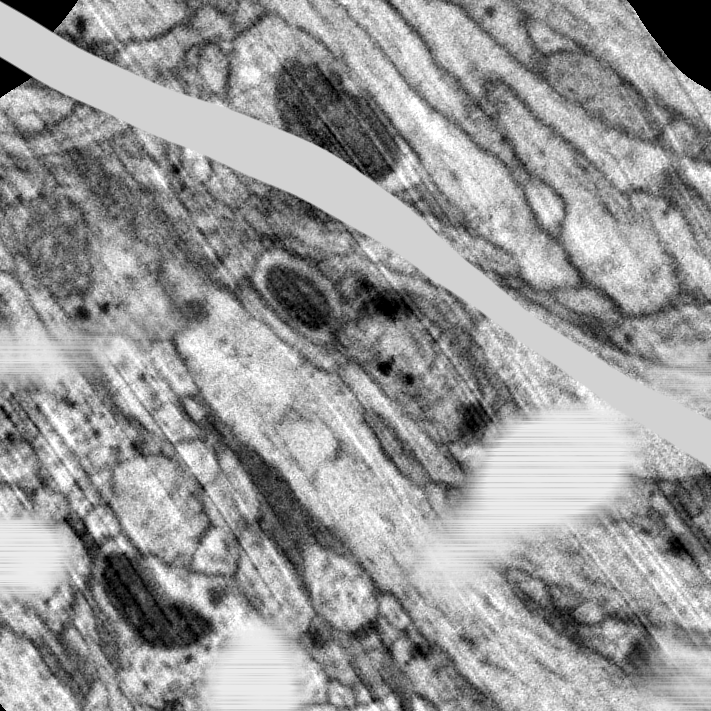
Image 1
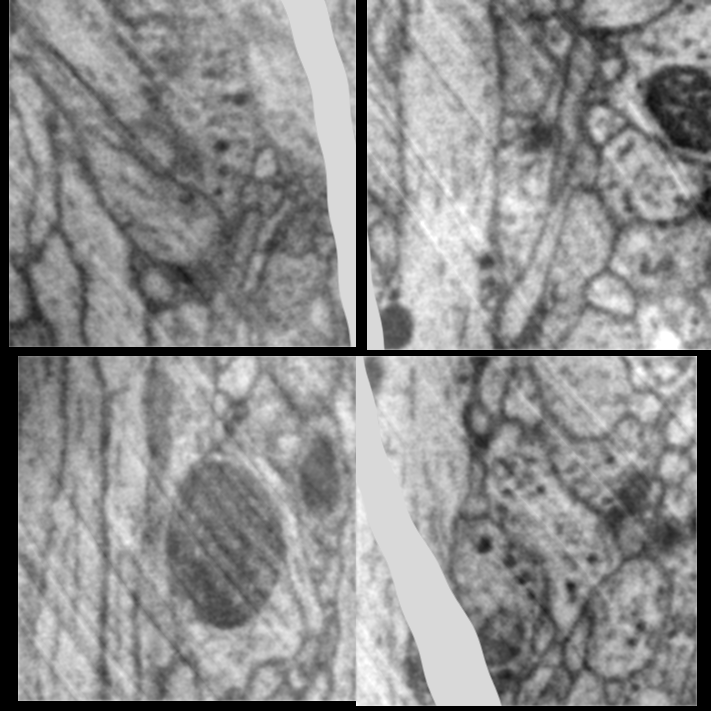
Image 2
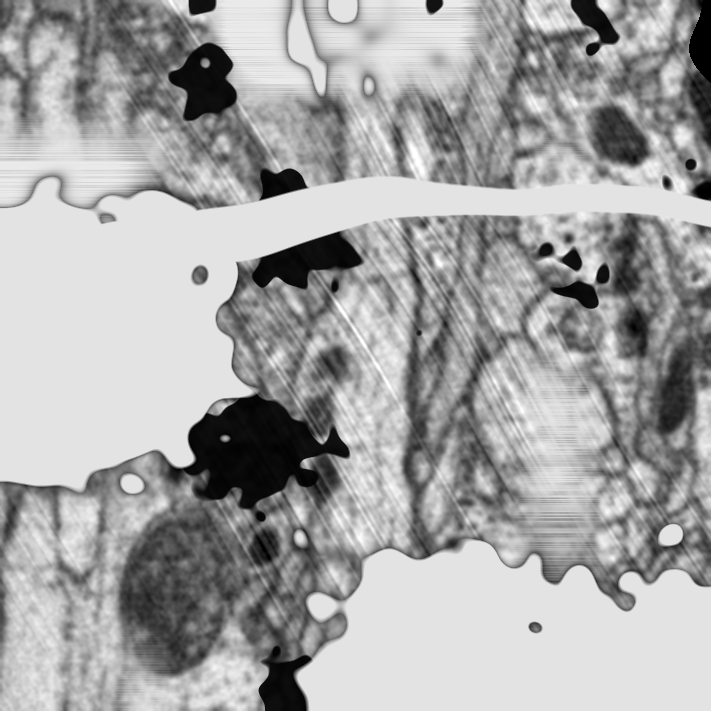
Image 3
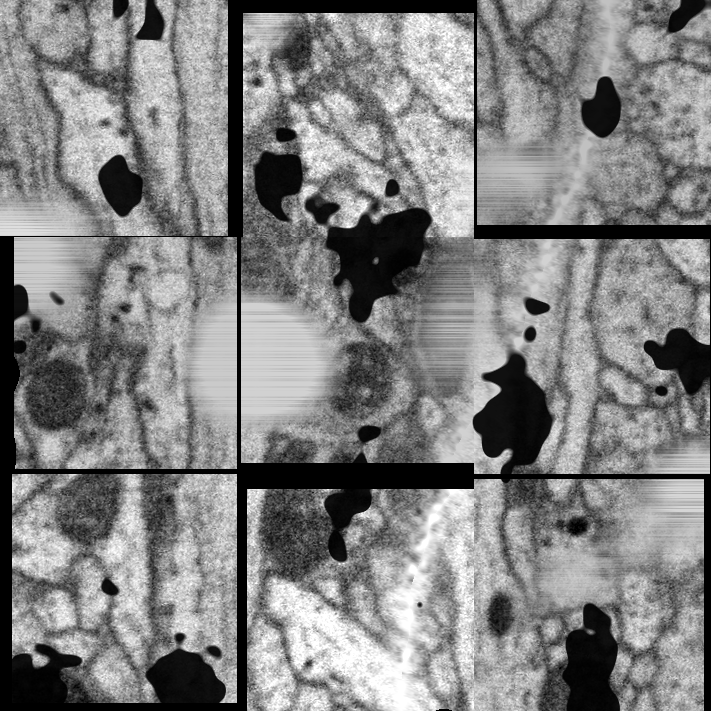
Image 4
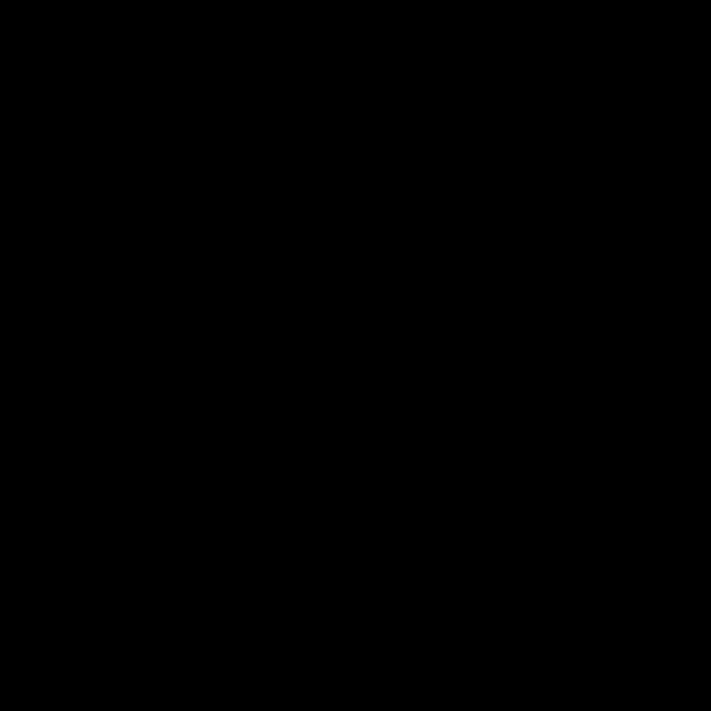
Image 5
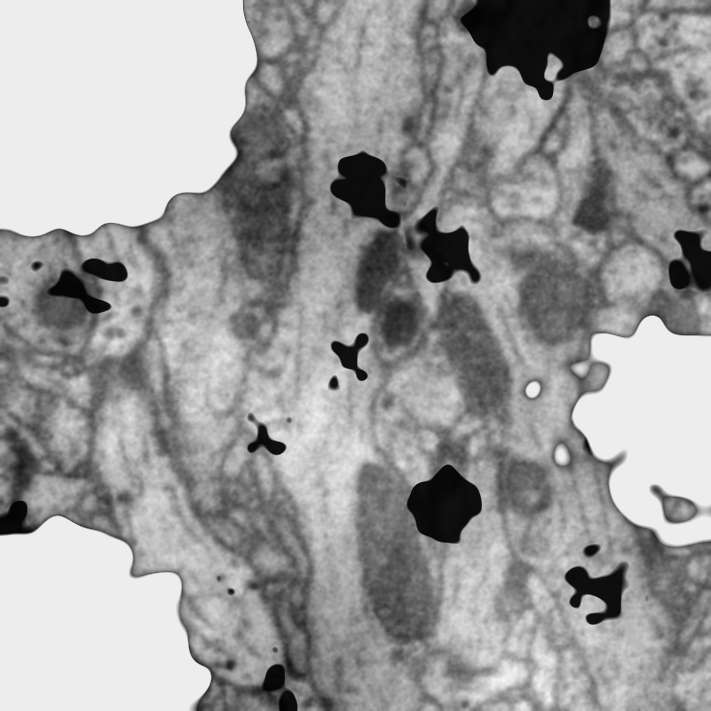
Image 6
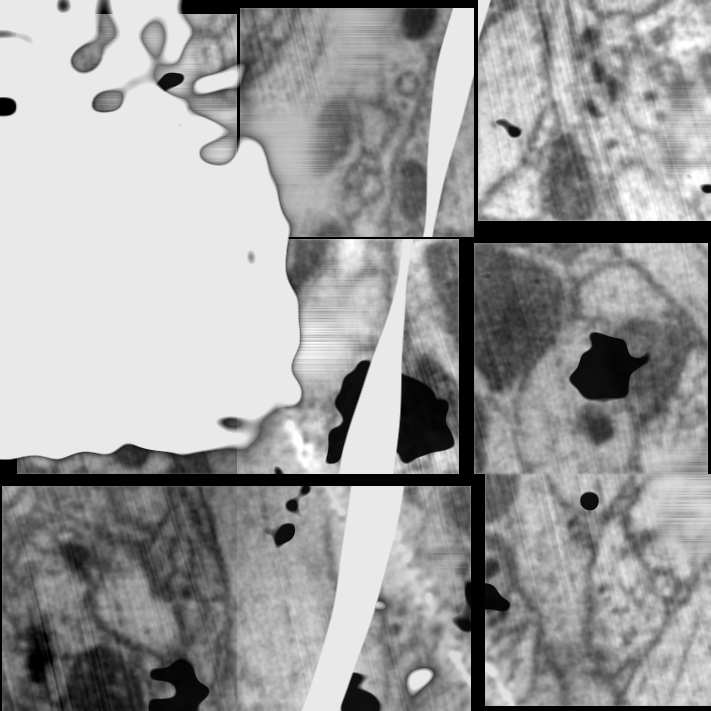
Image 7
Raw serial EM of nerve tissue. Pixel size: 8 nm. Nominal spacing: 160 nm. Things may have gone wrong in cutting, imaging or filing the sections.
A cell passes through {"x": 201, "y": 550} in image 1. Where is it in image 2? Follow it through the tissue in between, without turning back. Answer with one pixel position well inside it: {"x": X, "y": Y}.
{"x": 609, "y": 292}

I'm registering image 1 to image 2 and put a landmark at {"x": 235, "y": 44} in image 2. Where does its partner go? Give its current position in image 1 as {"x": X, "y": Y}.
{"x": 629, "y": 535}

